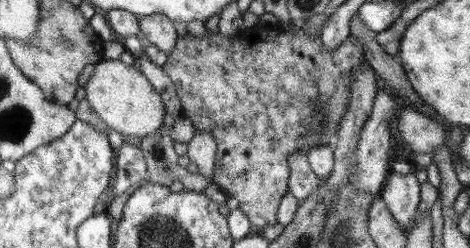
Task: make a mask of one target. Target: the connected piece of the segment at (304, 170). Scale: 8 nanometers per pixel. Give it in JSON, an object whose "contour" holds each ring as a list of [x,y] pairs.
{"contour":[[[303,149],[289,156],[288,191],[293,193],[298,202],[306,199],[321,183],[317,174],[310,168],[308,153]]]}

